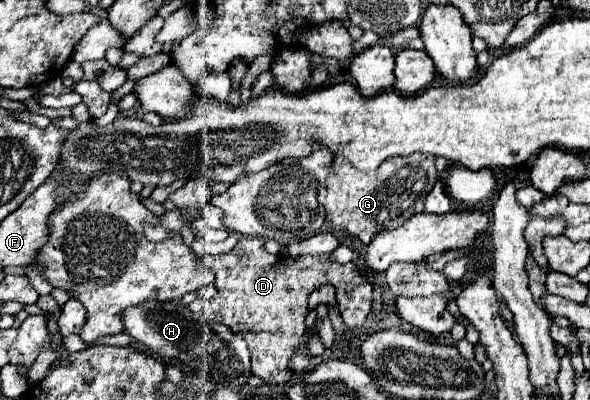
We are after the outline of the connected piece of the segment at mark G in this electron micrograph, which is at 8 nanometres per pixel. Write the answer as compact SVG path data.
M412 153L408 157L390 157L378 169L362 173L342 155L336 155L334 167L342 167L342 175L328 177L326 223L348 231L366 245L376 233L396 229L412 215L424 211L424 199L438 179L434 161L434 155Z

